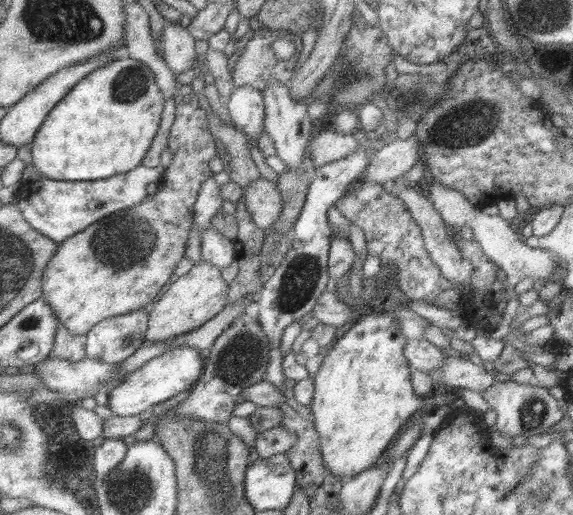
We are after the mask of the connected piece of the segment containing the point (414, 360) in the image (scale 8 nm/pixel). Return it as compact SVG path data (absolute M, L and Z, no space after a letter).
M424 337L408 339L404 345L404 357L410 368L426 373L438 371L437 368L448 358L440 348Z

